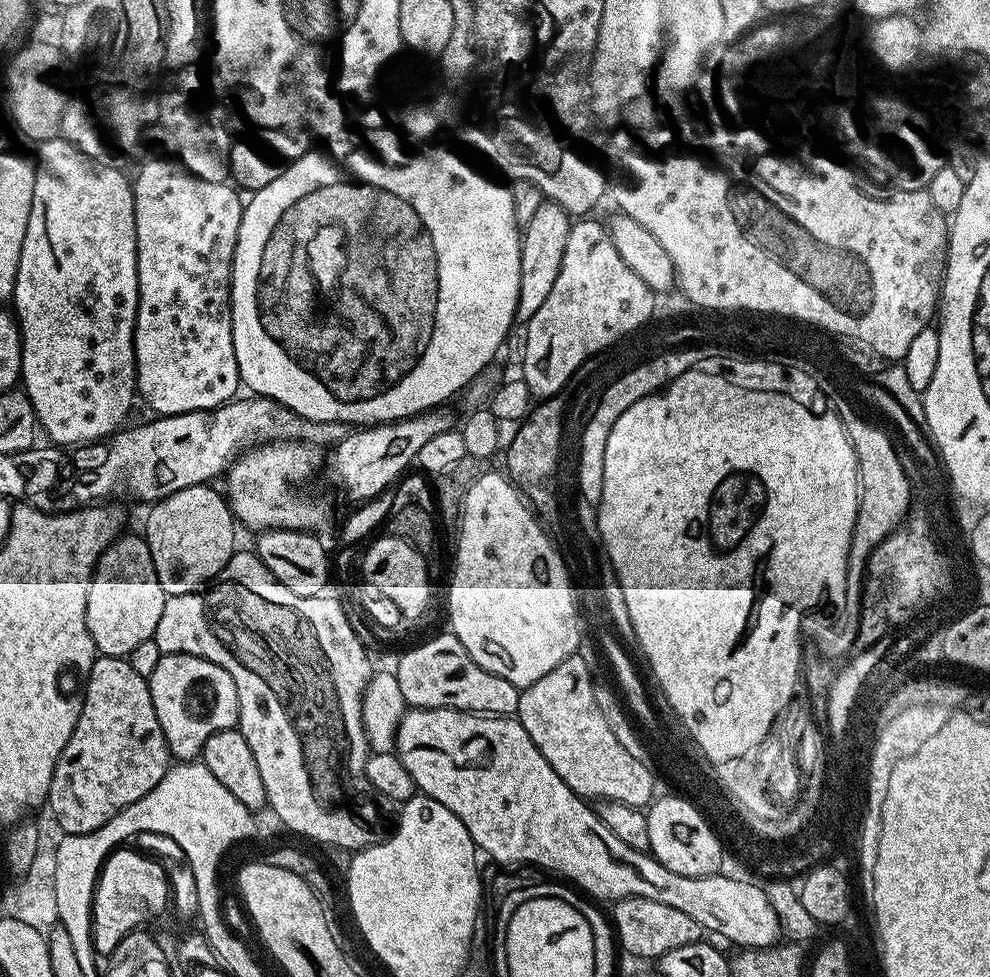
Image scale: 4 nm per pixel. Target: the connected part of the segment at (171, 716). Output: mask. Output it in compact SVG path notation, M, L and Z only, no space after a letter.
M190 654L161 655L154 674L147 677L154 714L162 726L169 753L177 761L192 762L203 753L206 742L222 730L236 728L240 722L238 690L234 678L222 666Z

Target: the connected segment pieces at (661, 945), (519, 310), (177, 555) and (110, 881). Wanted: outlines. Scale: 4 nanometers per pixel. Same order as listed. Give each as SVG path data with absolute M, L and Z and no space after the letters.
M628 896L615 901L611 908L610 920L614 925L615 939L619 947L624 947L632 956L655 961L670 950L678 950L678 946L690 946L701 939L700 924L682 914L682 910L674 910L674 906L662 906L662 902L650 902L650 898Z
M542 202L534 212L528 225L522 228L520 237L520 285L517 288L515 319L527 322L538 314L542 302L546 302L546 294L550 294L550 286L554 286L554 278L558 276L562 262L562 250L566 246L570 218L564 209L551 202Z
M208 484L190 486L186 490L178 490L165 500L157 500L148 512L148 525L142 529L142 535L150 546L150 558L154 558L154 570L158 574L158 582L162 582L165 597L178 594L199 592L226 566L226 562L237 551L236 531L238 525L233 517L228 501L220 496Z
M115 851L104 861L100 873L94 878L96 888L90 894L90 926L96 930L96 944L100 950L110 950L136 922L162 926L174 904L174 874L166 874L162 859L124 851Z

